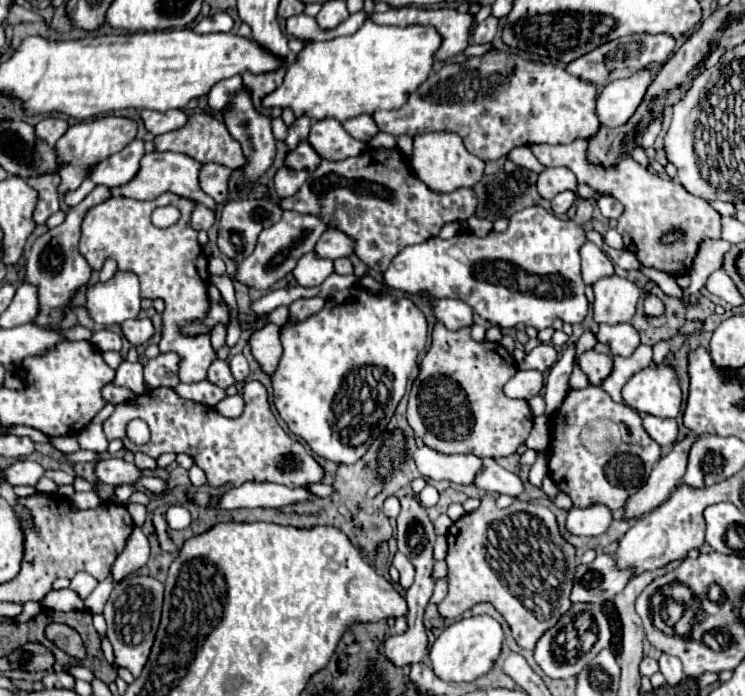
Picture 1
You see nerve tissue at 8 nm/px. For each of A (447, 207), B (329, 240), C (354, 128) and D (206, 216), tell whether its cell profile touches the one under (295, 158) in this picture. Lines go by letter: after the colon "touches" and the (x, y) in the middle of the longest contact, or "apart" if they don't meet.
A: touches (316, 166)
B: apart
C: apart
D: apart

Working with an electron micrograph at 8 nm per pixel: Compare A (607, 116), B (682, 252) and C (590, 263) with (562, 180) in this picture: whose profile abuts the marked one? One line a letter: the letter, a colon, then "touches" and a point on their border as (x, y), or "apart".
A: apart
B: touches (567, 168)
C: apart

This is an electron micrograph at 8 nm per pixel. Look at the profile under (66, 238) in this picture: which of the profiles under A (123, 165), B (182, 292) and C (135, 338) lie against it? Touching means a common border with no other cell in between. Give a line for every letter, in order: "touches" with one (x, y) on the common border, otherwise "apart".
A: touches (104, 185)
B: touches (80, 233)
C: apart

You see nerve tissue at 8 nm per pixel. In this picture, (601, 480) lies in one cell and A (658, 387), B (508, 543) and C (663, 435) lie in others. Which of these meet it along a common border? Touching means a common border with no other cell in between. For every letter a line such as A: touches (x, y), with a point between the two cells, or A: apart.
A: touches (632, 408)
B: apart
C: touches (647, 433)

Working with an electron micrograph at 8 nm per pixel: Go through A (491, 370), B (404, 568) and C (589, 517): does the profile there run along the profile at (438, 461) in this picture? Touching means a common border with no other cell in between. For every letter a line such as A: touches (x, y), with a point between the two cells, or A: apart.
A: touches (452, 453)
B: apart
C: apart

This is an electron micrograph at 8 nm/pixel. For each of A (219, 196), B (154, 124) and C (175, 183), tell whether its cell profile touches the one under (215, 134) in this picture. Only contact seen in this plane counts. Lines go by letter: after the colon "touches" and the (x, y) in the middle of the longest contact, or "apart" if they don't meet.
A: touches (219, 163)
B: touches (173, 129)
C: touches (182, 153)

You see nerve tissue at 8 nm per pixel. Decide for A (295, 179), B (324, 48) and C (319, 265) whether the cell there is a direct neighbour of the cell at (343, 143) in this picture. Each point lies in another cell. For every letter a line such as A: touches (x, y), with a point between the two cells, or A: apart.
A: apart
B: touches (329, 118)
C: apart

